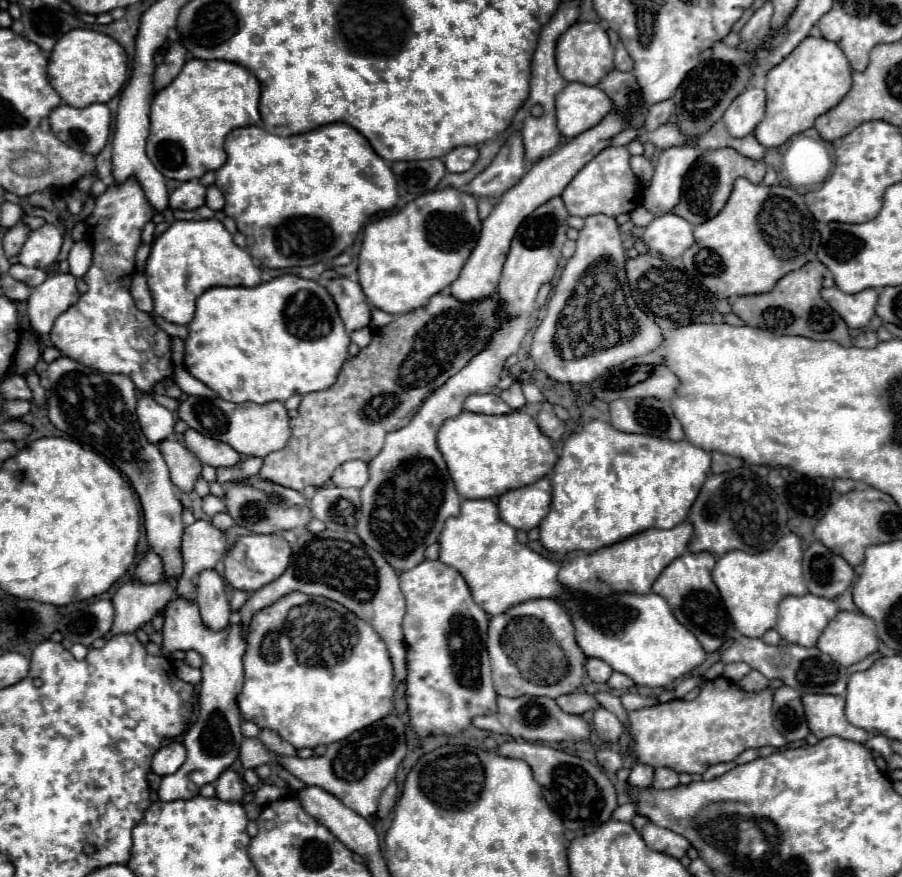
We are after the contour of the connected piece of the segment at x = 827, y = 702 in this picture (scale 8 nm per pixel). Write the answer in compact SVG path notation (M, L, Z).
M804 694L802 704L810 732L822 740L826 736L840 736L854 742L866 742L870 734L852 726L844 716L844 698L830 694Z

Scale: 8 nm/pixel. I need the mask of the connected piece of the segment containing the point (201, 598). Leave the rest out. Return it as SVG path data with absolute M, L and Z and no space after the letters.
M204 570L196 580L196 602L202 620L212 630L224 630L230 618L230 606L224 592L224 578L218 570Z

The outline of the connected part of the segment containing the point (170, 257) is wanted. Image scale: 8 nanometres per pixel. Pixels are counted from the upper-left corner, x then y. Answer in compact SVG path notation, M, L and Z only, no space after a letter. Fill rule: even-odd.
M216 218L174 222L154 240L144 274L154 300L154 314L166 322L184 326L194 318L194 302L204 290L214 286L260 284L260 268L246 250L234 244L232 234Z

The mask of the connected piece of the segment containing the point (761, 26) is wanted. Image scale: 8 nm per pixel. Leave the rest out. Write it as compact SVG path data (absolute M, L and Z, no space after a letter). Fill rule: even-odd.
M766 2L760 10L754 12L754 16L748 20L748 24L740 30L740 38L744 42L760 42L770 32L770 20L772 20L772 4Z

